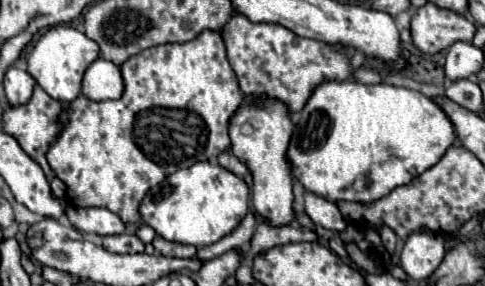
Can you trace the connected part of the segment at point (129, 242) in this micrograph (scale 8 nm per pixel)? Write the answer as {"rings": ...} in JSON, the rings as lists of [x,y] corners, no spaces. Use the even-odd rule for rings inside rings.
{"rings":[[[119,234],[119,236],[103,236],[103,244],[105,250],[115,252],[115,254],[135,254],[135,252],[143,252],[143,242],[135,236],[135,234]]]}

